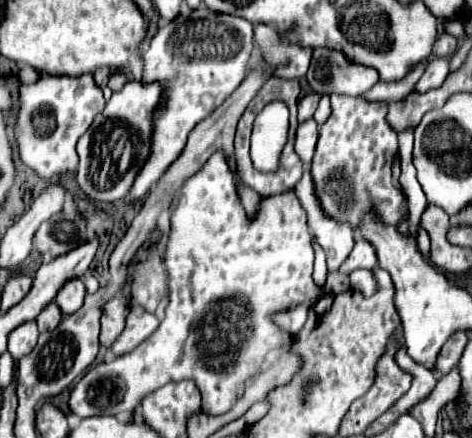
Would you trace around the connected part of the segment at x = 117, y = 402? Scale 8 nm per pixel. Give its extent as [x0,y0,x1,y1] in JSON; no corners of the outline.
[71,152,323,418]

